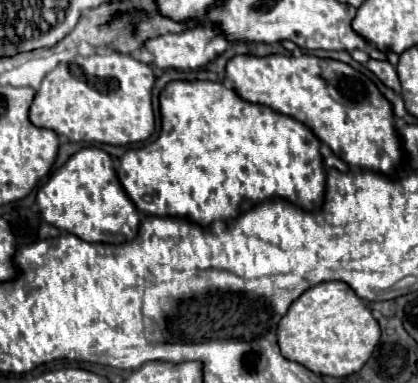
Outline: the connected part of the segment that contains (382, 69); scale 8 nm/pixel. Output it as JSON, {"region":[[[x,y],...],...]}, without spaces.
{"region":[[[370,59],[366,63],[366,67],[384,83],[388,85],[390,89],[394,89],[396,93],[400,93],[400,81],[398,81],[398,75],[396,75],[396,69],[388,63],[388,61],[376,61],[376,59]]]}

